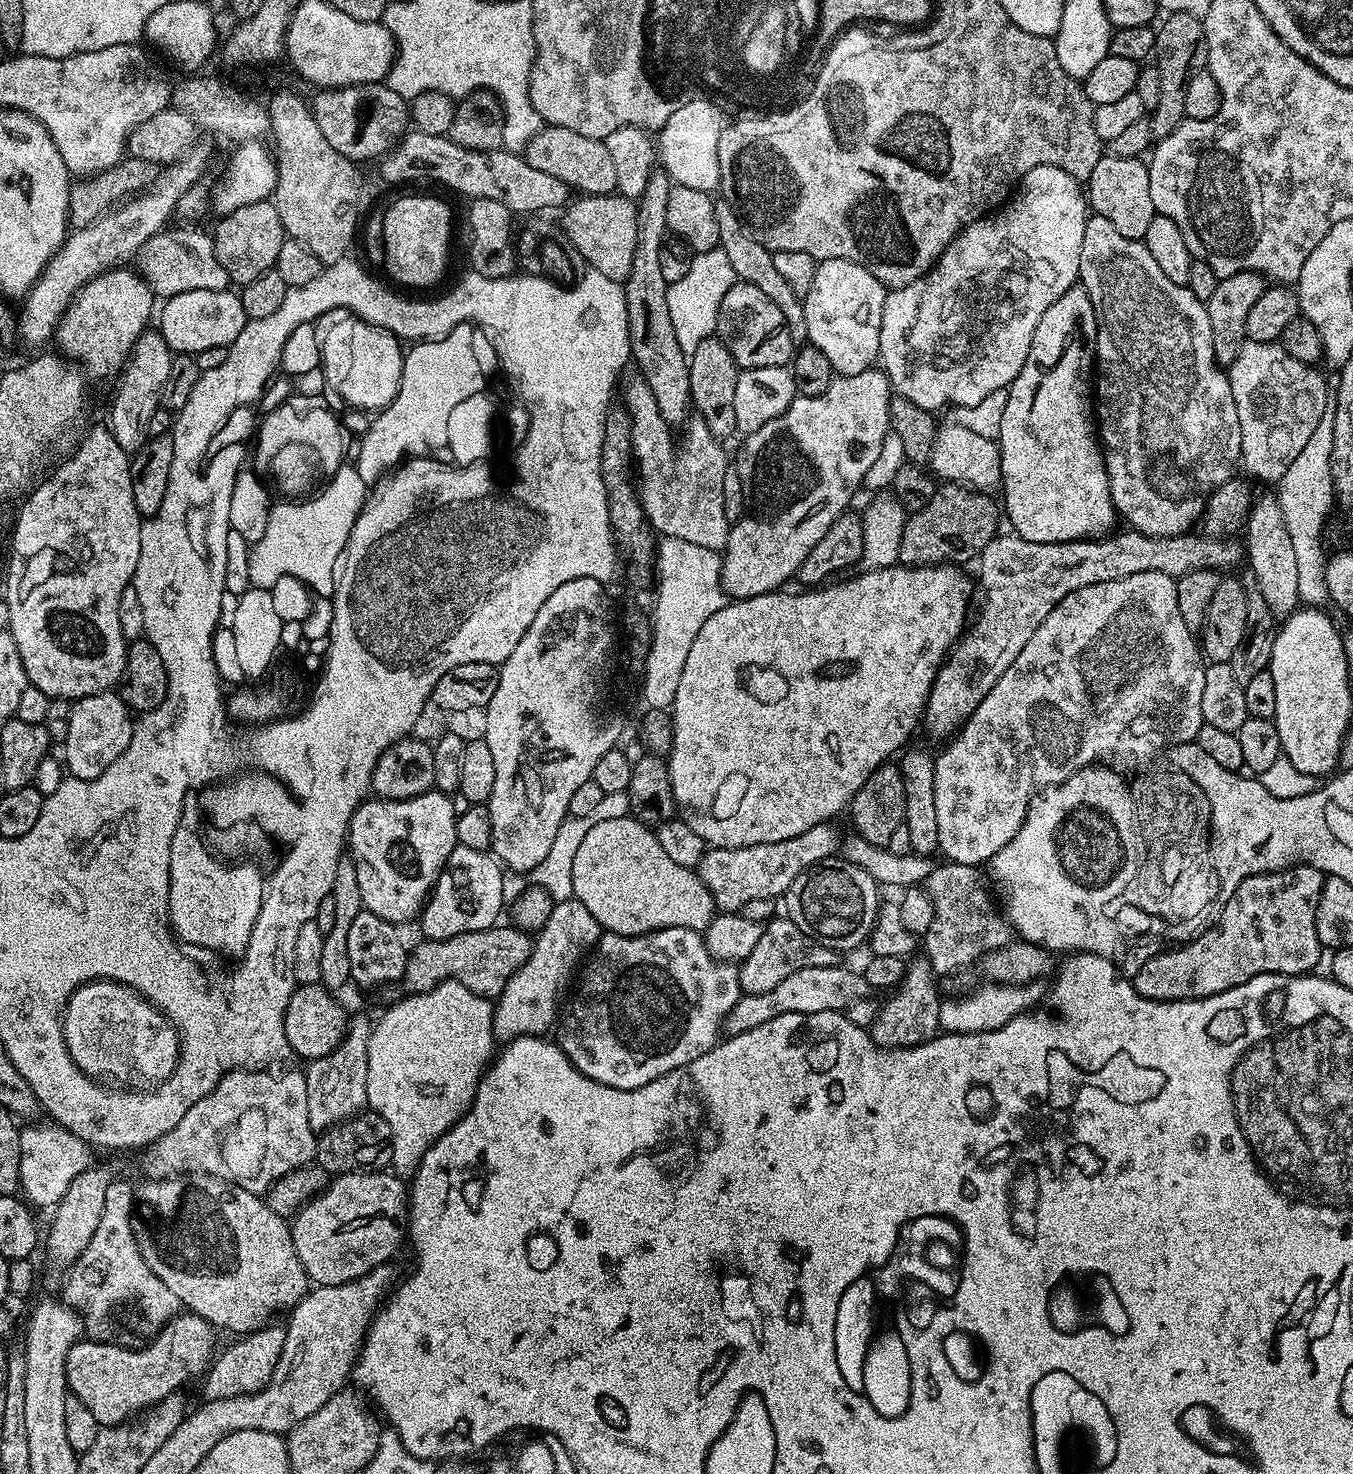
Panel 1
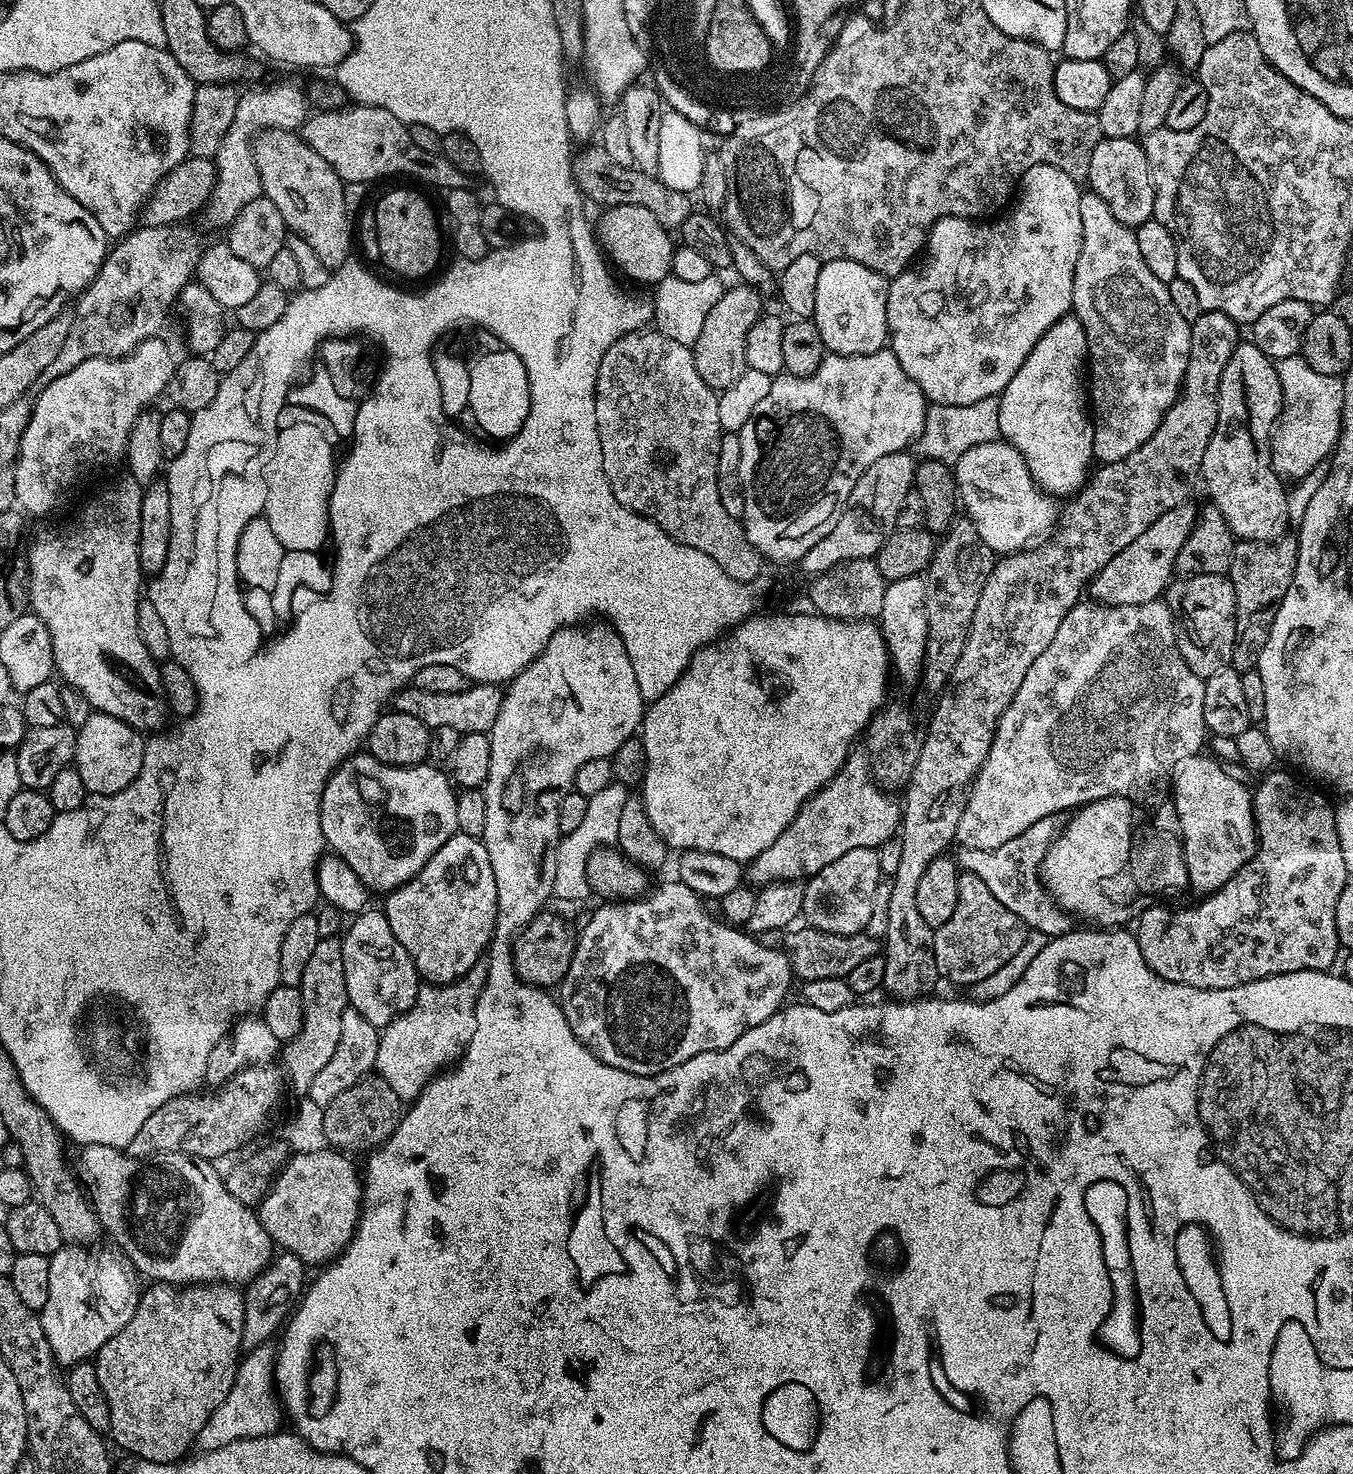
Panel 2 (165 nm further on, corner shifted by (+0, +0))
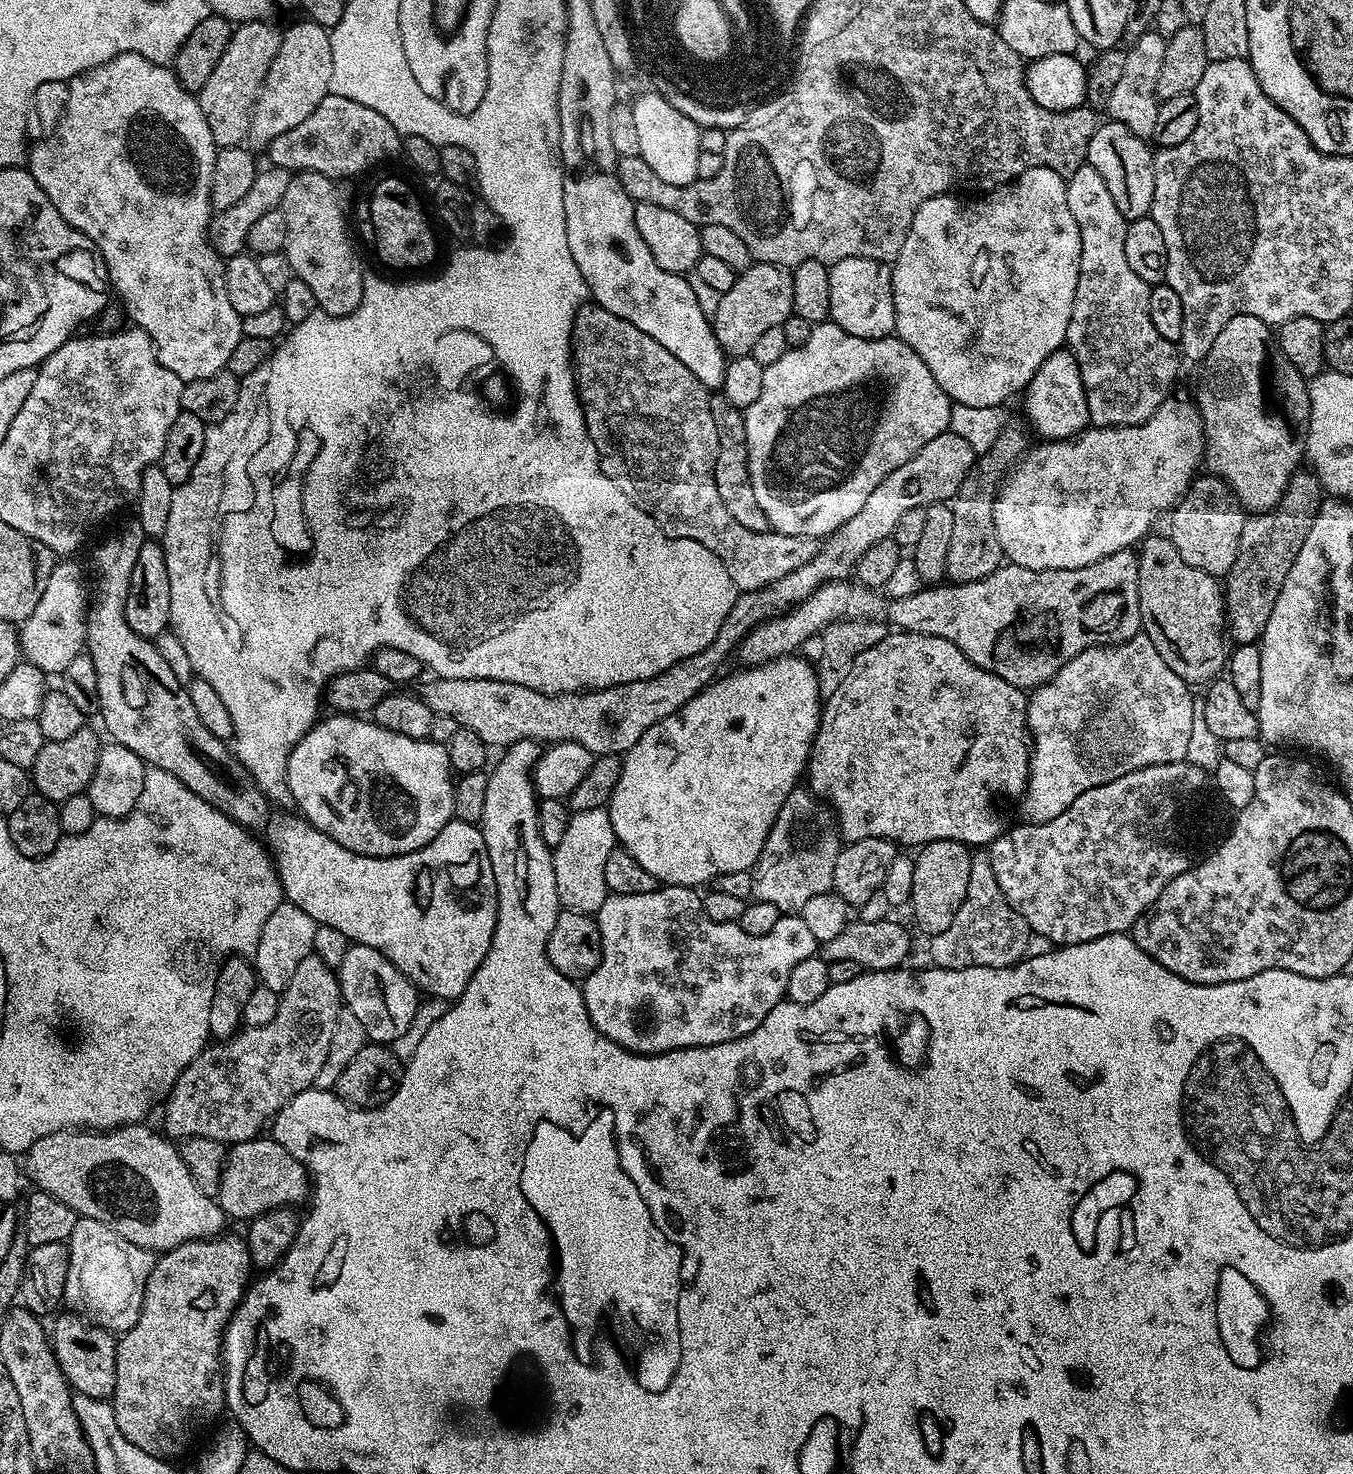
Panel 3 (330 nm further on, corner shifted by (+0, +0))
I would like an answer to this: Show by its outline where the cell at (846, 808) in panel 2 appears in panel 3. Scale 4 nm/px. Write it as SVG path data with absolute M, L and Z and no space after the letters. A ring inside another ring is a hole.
M889 631L882 642L870 646L870 650L862 650L848 668L843 669L840 681L832 693L827 693L820 709L820 725L816 736L812 739L812 754L808 758L806 784L815 795L827 802L836 814L836 822L840 829L841 841L853 844L862 838L886 838L897 846L916 844L923 846L939 840L953 840L969 846L987 846L1000 835L1002 825L996 816L992 816L992 800L999 796L1023 797L1028 787L1028 767L1032 761L1030 733L1028 731L1028 697L1023 688L1014 686L998 674L990 674L982 670L954 642L946 642L946 638L927 636L921 632Z

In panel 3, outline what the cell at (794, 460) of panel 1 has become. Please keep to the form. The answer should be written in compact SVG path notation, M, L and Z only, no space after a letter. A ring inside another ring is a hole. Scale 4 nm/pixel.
M831 322L813 324L810 338L806 338L806 342L791 345L784 351L782 358L778 358L778 362L764 365L762 394L754 398L749 408L743 409L750 482L754 486L758 506L762 506L762 514L766 514L769 529L791 536L815 536L817 538L831 536L843 524L850 522L850 518L854 518L858 510L862 510L866 498L870 498L870 493L878 487L878 482L882 482L882 478L886 478L886 474L898 470L902 462L910 462L910 458L914 458L914 454L918 454L918 450L922 450L922 446L926 446L930 438L938 438L938 434L949 431L952 408L952 399L946 394L946 390L942 390L942 386L938 386L926 362L922 362L922 358L918 358L918 354L914 354L914 350L910 350L910 346L906 346L906 342L899 336L893 334L886 338L874 338L873 340L854 338L854 334L846 334L846 330L842 330L842 326L837 324Z

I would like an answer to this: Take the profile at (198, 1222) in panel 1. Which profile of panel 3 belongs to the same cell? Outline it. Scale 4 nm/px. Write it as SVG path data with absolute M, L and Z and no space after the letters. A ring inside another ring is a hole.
M141 1122L107 1130L65 1130L50 1134L28 1149L27 1175L28 1172L32 1175L39 1191L58 1198L58 1202L66 1202L66 1206L76 1211L77 1217L85 1216L109 1224L126 1238L126 1242L134 1242L134 1246L142 1246L153 1254L163 1254L191 1240L220 1236L226 1228L226 1217L220 1209L219 1199L198 1190L197 1182L180 1156L179 1147L167 1135L156 1133L146 1125Z

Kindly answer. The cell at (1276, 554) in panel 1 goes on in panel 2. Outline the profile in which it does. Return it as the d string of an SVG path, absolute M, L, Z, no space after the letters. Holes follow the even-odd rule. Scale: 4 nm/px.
M1242 342L1230 354L1230 362L1226 362L1226 370L1222 370L1222 382L1218 390L1218 414L1216 415L1216 429L1206 446L1206 454L1202 454L1202 488L1208 491L1207 499L1222 514L1222 518L1230 526L1232 535L1241 540L1264 540L1271 542L1280 539L1289 531L1290 521L1288 519L1288 492L1286 484L1282 477L1272 469L1272 434L1276 430L1276 424L1280 421L1280 412L1284 408L1284 399L1282 398L1282 382L1278 380L1278 370L1275 363L1269 356L1262 354L1258 346L1251 342Z

